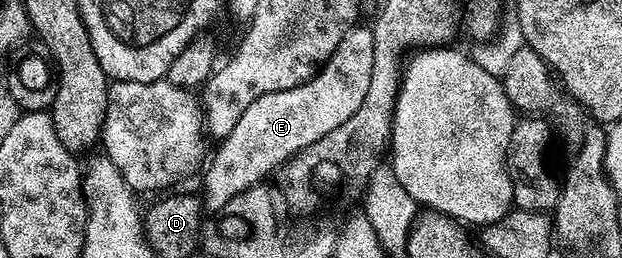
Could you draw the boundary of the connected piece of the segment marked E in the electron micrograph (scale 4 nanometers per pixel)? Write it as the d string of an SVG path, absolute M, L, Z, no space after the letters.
M354 25L345 33L335 52L321 63L314 78L283 92L259 96L259 100L239 116L239 124L231 128L227 137L220 139L218 146L221 147L209 162L203 193L206 211L224 211L232 198L248 195L254 186L266 181L264 178L273 169L284 167L300 150L315 144L315 140L323 140L327 132L335 132L339 124L347 124L347 120L359 112L359 104L363 104L367 88L371 88L373 63L373 31L368 25L361 25Z

